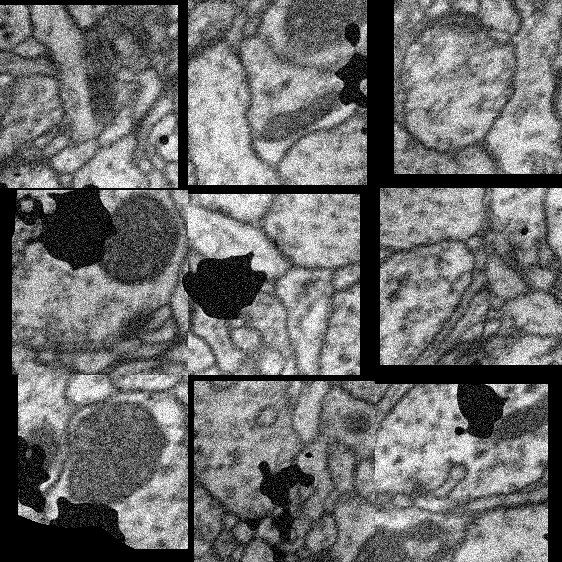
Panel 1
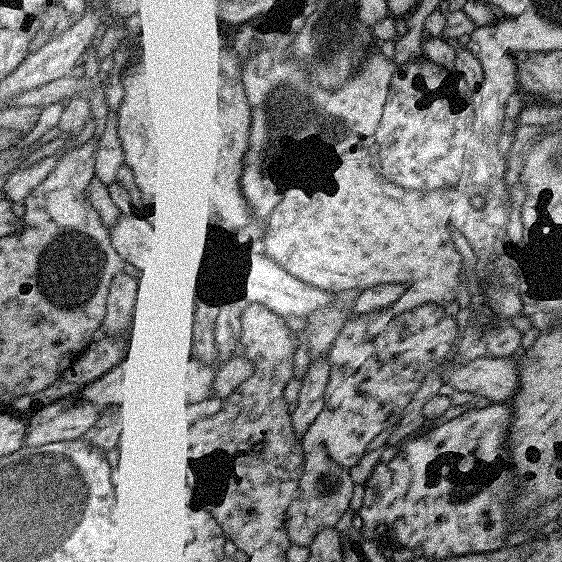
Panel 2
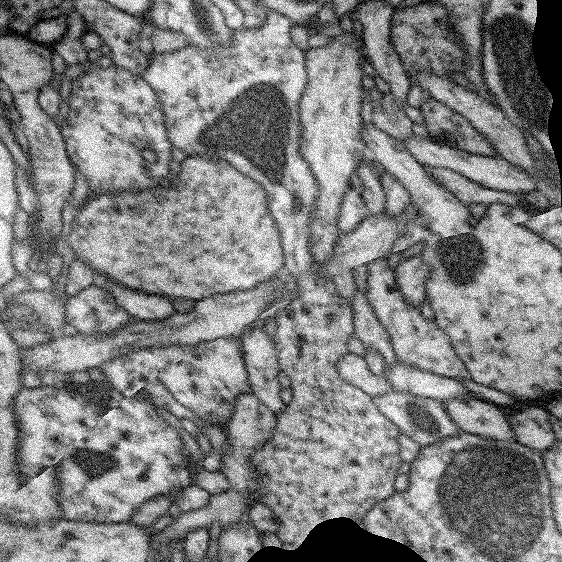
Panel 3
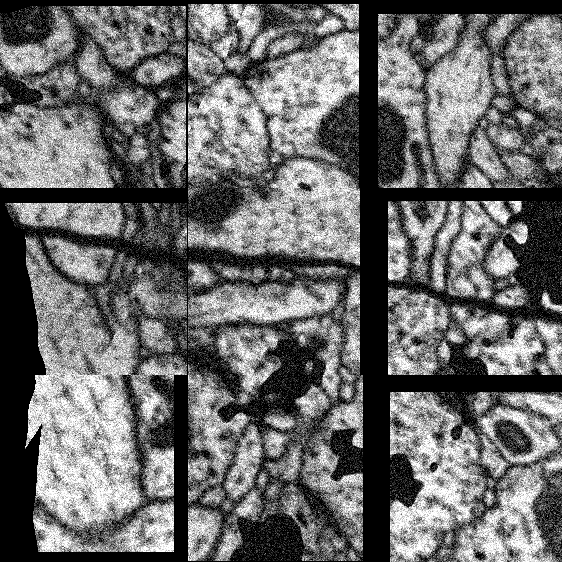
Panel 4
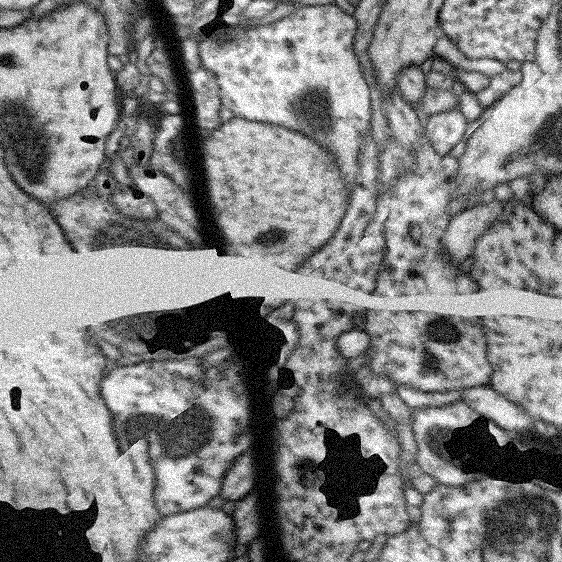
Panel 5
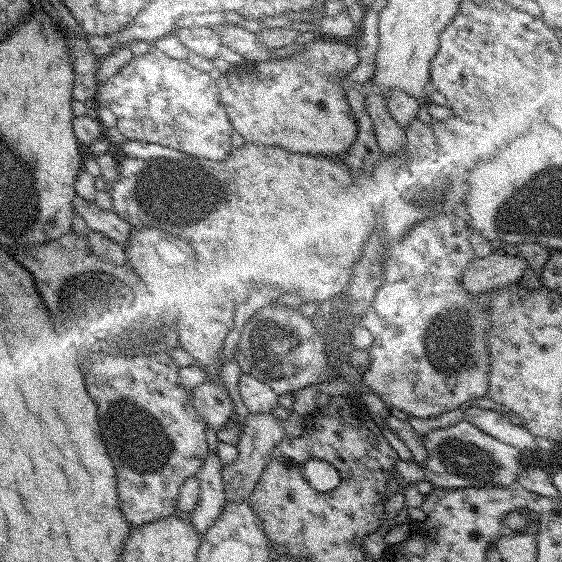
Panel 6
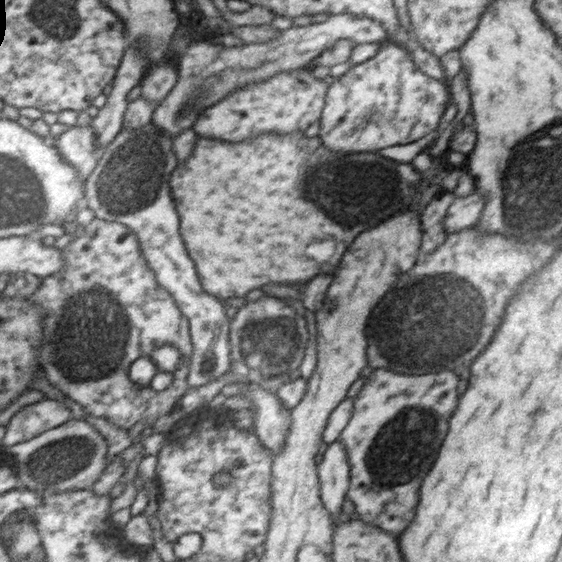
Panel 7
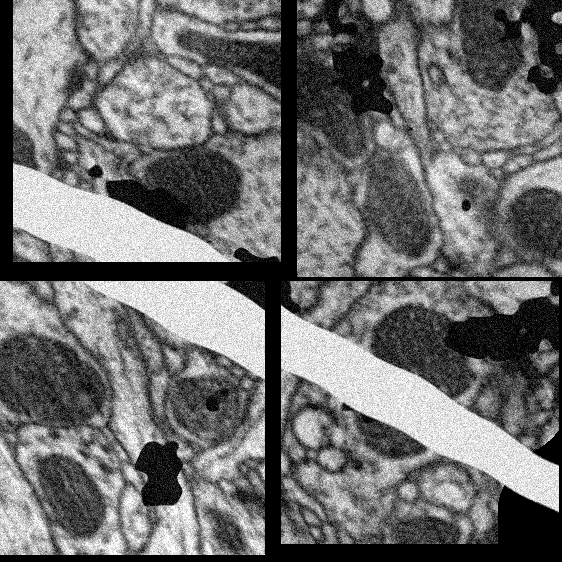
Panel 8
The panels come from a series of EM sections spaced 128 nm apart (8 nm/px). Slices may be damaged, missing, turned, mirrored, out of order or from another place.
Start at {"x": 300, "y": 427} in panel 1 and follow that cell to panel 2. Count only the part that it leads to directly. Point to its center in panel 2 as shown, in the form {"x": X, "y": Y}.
{"x": 309, "y": 401}

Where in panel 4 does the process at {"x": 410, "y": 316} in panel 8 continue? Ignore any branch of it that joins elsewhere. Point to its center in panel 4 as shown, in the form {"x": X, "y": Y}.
{"x": 505, "y": 348}

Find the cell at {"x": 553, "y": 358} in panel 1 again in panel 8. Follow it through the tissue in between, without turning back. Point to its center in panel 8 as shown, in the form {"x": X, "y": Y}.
{"x": 76, "y": 472}

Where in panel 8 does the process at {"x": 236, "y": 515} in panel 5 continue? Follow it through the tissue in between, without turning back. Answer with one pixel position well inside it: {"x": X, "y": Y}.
{"x": 136, "y": 524}

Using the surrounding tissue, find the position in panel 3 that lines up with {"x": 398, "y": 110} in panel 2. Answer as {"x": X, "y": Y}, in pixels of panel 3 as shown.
{"x": 141, "y": 124}

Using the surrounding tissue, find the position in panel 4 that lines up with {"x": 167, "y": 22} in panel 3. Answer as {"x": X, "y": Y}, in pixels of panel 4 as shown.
{"x": 266, "y": 29}

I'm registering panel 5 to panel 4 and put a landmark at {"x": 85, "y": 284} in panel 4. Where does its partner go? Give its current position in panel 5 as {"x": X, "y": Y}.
{"x": 47, "y": 210}

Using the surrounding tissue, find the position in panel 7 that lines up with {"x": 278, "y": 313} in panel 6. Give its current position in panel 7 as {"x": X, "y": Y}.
{"x": 272, "y": 318}

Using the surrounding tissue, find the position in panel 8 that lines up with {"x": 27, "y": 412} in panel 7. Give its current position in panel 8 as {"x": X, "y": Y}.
{"x": 452, "y": 482}

